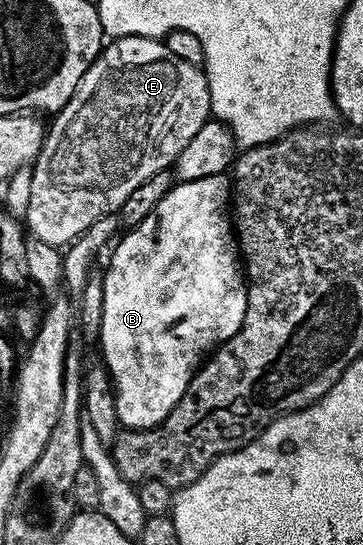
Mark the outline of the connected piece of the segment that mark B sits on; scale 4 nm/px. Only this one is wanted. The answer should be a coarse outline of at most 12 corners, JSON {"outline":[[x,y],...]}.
{"outline":[[227,175],[113,247],[98,343],[121,427],[158,426],[242,326]]}

